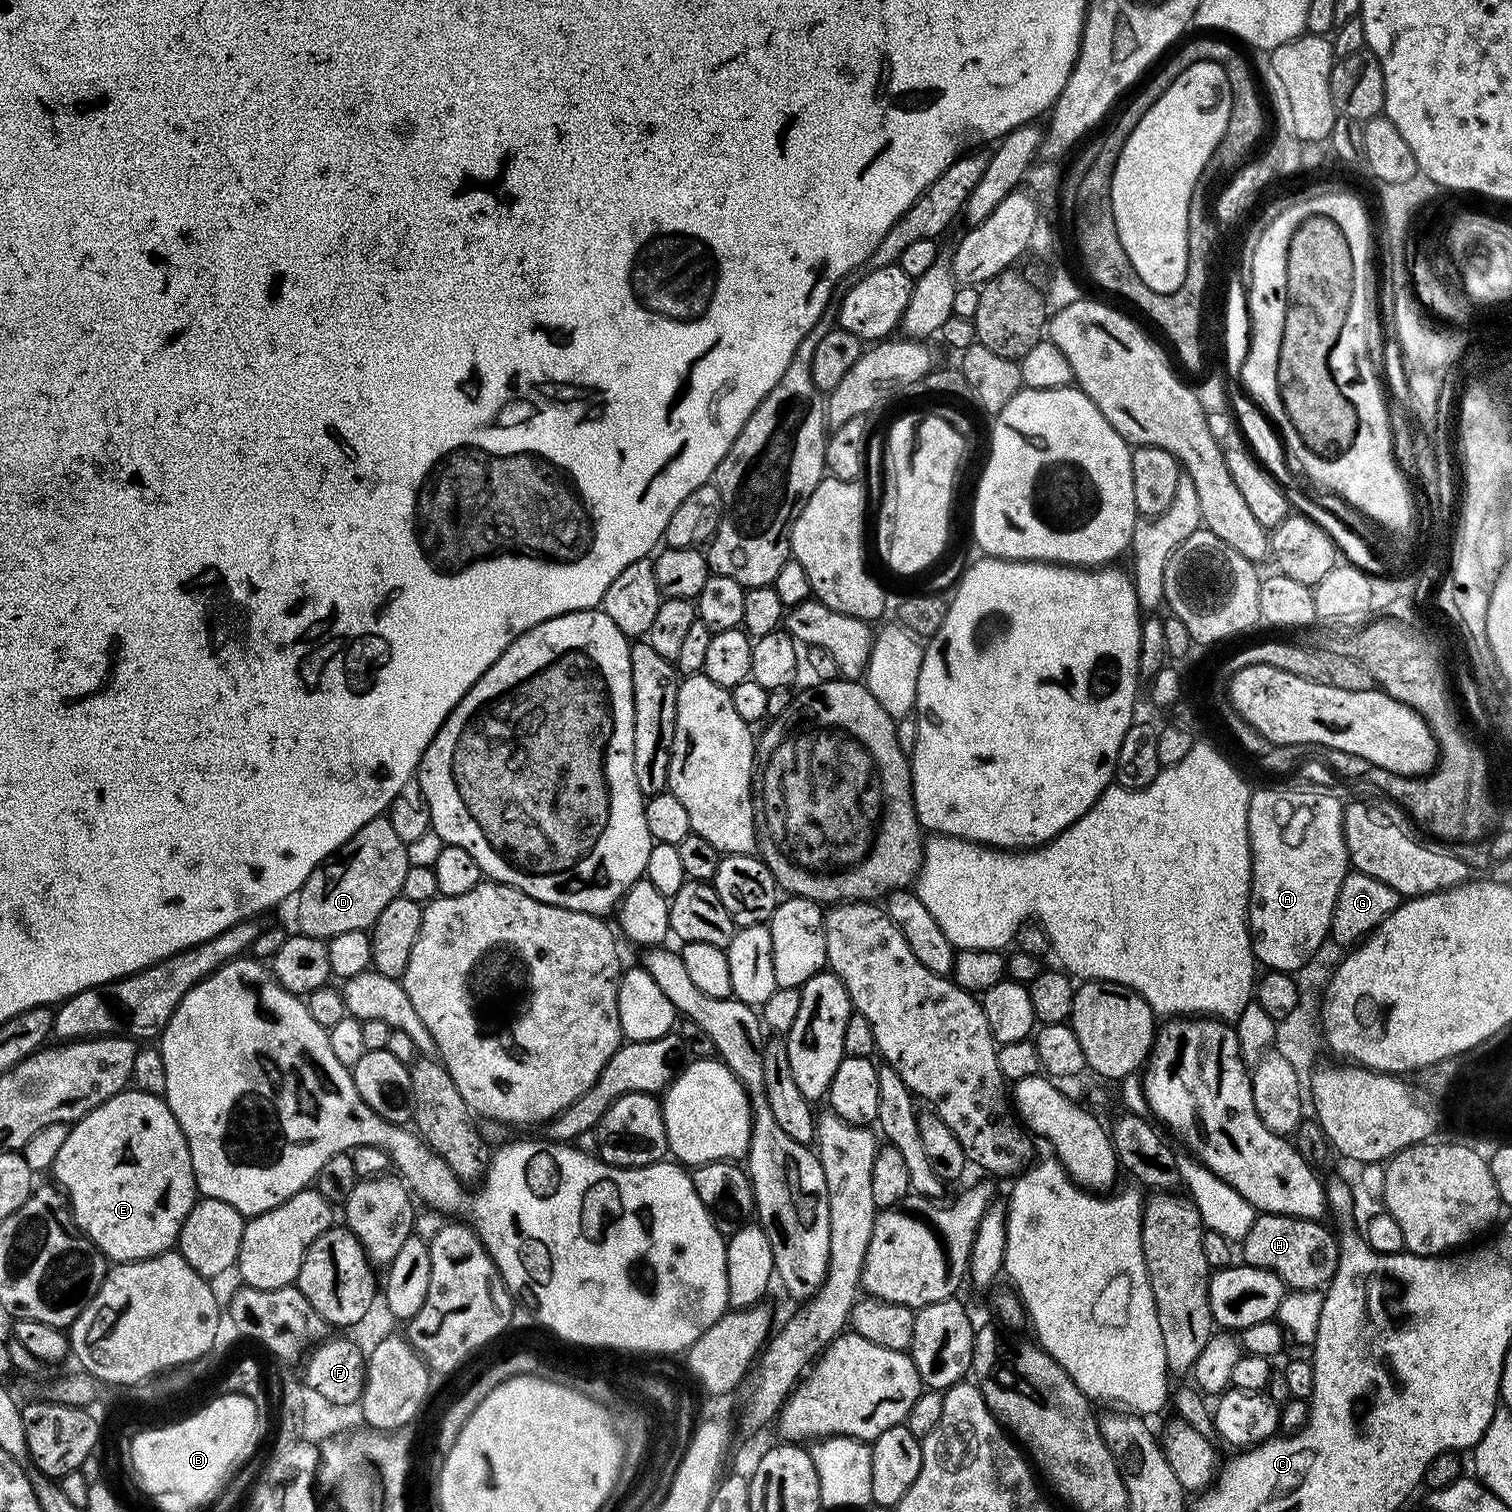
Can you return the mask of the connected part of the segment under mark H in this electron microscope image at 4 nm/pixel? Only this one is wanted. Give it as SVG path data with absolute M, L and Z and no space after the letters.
M1260 1214L1242 1241L1243 1259L1255 1268L1265 1268L1280 1276L1289 1289L1314 1291L1332 1283L1340 1261L1340 1246L1335 1235L1324 1229L1323 1223L1293 1216Z

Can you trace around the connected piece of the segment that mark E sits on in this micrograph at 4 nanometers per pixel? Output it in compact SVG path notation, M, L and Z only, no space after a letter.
M125 1090L119 1092L114 1098L102 1102L75 1121L70 1127L69 1137L66 1138L66 1142L63 1143L62 1148L58 1151L57 1157L54 1158L50 1169L50 1176L53 1176L51 1179L62 1189L70 1205L70 1216L74 1221L75 1227L95 1244L97 1250L102 1255L107 1256L109 1261L116 1264L134 1263L138 1260L150 1259L153 1256L162 1255L163 1252L169 1251L179 1241L182 1222L186 1222L186 1214L190 1214L190 1210L195 1206L198 1199L196 1179L194 1178L188 1143L178 1126L178 1122L174 1118L174 1114L168 1109L168 1101L161 1098L157 1093L156 1097L152 1092L132 1091Z

